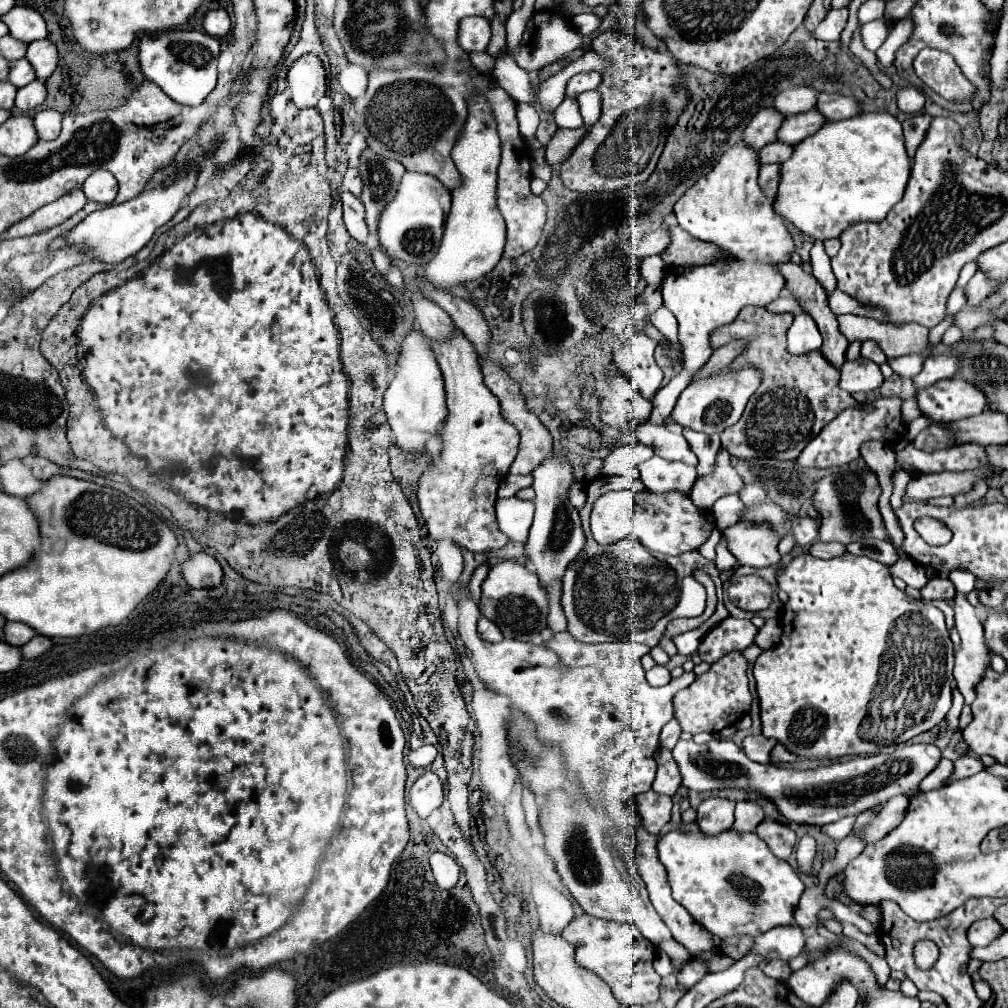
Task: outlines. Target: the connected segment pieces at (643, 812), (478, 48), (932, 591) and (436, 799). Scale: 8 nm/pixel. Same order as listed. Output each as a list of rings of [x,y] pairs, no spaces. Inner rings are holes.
[[[650,790],[650,792],[636,796],[636,804],[638,804],[640,818],[642,818],[642,826],[648,832],[658,834],[660,828],[670,822],[670,806],[672,806],[670,796],[662,796]]]
[[[468,16],[458,26],[458,46],[466,52],[484,52],[490,42],[490,24],[486,18]]]
[[[932,576],[932,580],[920,590],[924,602],[954,598],[954,584],[942,576]]]
[[[424,772],[410,788],[410,806],[420,818],[428,818],[436,808],[442,806],[444,790],[442,782],[434,772]]]

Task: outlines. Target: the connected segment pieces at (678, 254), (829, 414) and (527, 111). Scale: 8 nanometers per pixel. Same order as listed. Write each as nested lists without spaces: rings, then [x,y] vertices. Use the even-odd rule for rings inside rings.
[[[678,224],[668,228],[670,242],[664,252],[660,252],[660,258],[670,266],[682,266],[682,264],[706,264],[720,256],[720,250],[714,244],[694,240],[688,232],[678,228]]]
[[[746,306],[734,322],[710,332],[710,344],[716,350],[732,340],[744,340],[746,348],[728,366],[730,372],[742,368],[758,368],[762,382],[758,392],[750,396],[742,418],[720,434],[722,446],[738,458],[774,456],[778,460],[796,460],[802,448],[818,436],[818,432],[834,420],[844,408],[870,408],[868,402],[854,400],[838,388],[838,370],[830,366],[820,352],[794,356],[786,348],[786,330],[792,324],[790,312],[770,312],[758,306]]]
[[[518,104],[516,116],[518,116],[520,134],[524,136],[526,142],[530,142],[536,134],[536,128],[538,128],[538,112],[534,110],[532,104]]]

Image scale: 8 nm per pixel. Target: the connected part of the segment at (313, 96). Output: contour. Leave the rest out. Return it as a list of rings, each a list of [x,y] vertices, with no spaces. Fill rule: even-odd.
[[[314,54],[298,58],[286,74],[290,100],[298,108],[312,108],[326,92],[326,74],[322,62]]]

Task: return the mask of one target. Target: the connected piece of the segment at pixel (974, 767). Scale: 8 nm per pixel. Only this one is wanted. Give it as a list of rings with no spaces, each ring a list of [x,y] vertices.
[[[960,756],[960,758],[954,762],[954,772],[952,772],[952,776],[950,776],[944,784],[950,784],[950,782],[960,780],[960,778],[966,778],[966,776],[974,776],[974,774],[978,774],[978,772],[982,772],[982,770],[984,770],[984,764],[982,764],[978,758],[974,758],[974,756]]]

